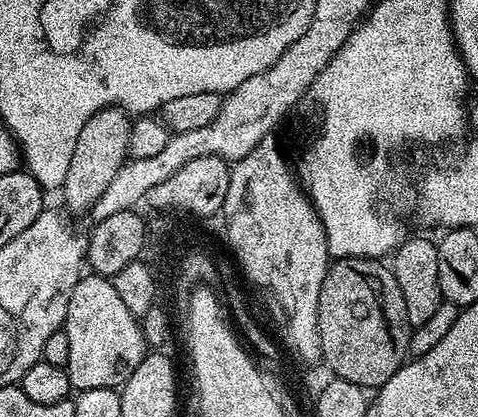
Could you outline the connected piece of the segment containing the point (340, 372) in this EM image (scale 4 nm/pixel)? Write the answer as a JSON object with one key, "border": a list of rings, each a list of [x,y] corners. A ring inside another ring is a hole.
{"border":[[[336,258],[328,265],[325,272],[325,280],[321,284],[321,300],[317,308],[317,324],[321,332],[321,352],[322,361],[333,370],[336,378],[343,378],[345,381],[351,381],[353,384],[362,388],[378,388],[383,386],[401,369],[408,361],[409,351],[411,349],[411,331],[413,327],[409,324],[407,313],[405,312],[405,296],[401,296],[401,288],[395,279],[394,269],[390,265],[374,258]]]}

